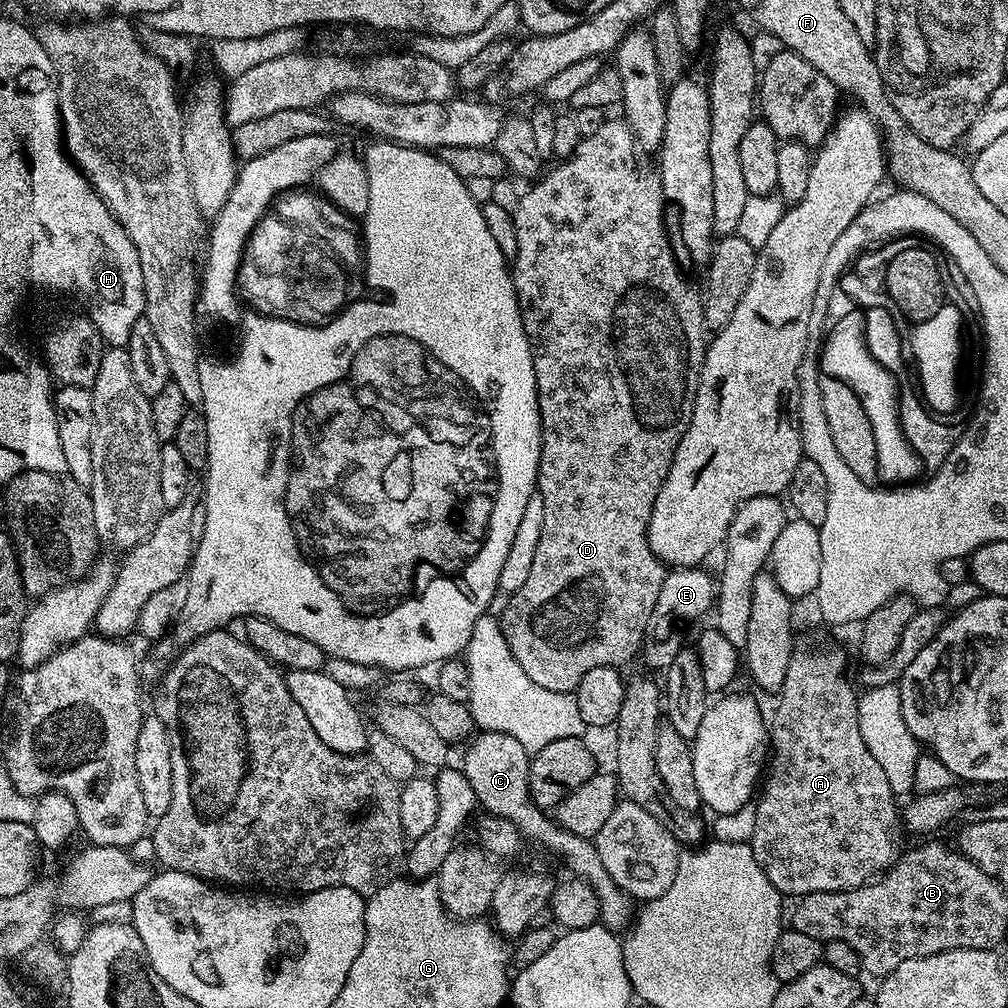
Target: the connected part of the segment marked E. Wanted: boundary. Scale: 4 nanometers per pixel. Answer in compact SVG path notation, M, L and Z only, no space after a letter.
M703 567L674 568L665 575L662 582L662 590L658 593L658 602L654 602L654 614L650 614L647 639L652 639L652 649L648 652L648 660L652 664L667 665L680 653L682 641L680 641L680 627L691 620L700 620L704 615L713 611L718 584L708 572L703 572Z

